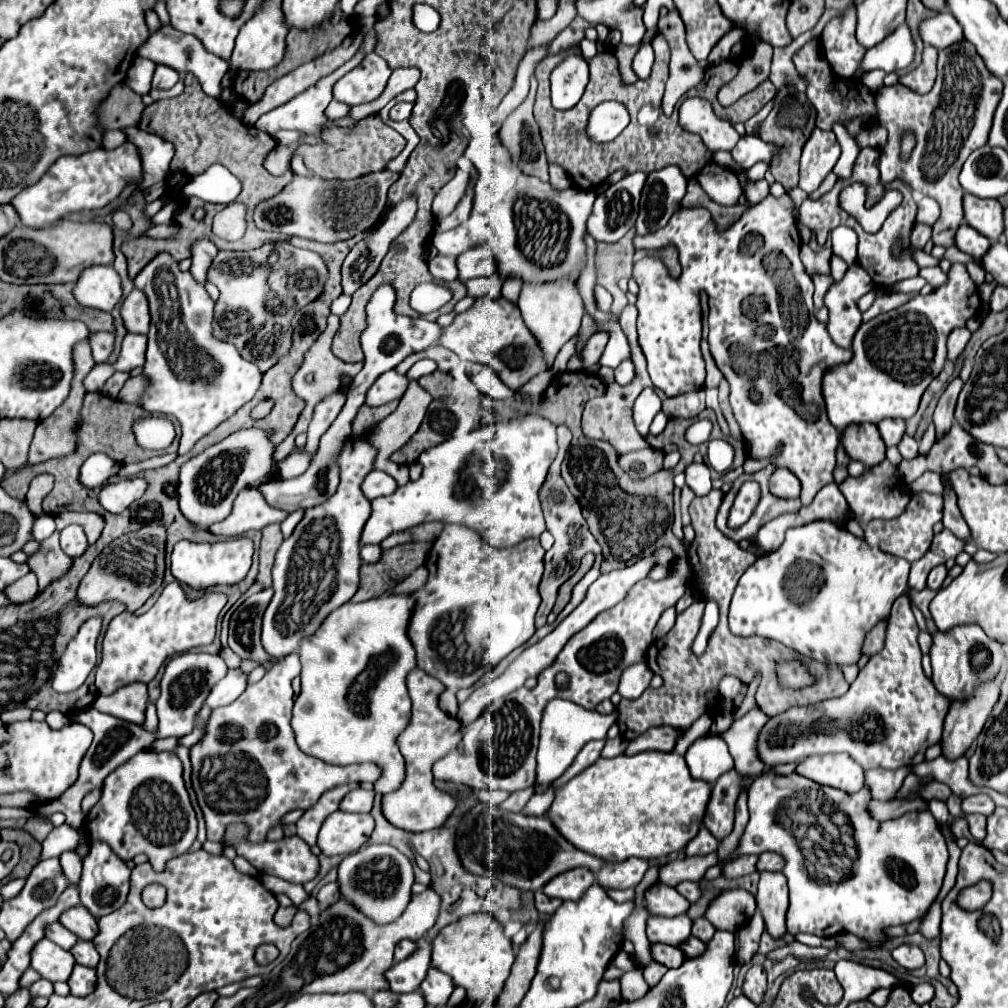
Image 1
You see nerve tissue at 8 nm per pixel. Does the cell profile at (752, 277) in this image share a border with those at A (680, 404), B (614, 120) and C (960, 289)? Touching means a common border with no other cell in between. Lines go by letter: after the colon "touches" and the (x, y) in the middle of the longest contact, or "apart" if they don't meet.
A: touches (677, 394)
B: apart
C: touches (822, 394)

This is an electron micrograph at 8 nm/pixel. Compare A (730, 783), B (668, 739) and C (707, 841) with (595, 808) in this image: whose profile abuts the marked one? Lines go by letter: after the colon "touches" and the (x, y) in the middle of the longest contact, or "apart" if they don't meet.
A: touches (705, 805)
B: touches (649, 750)
C: touches (693, 837)

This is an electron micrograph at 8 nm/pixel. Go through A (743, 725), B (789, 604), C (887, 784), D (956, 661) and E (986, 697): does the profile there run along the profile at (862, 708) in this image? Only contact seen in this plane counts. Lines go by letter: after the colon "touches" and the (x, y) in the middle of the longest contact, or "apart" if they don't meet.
A: touches (757, 745)
B: touches (892, 604)
C: touches (886, 768)
D: touches (939, 691)
E: touches (943, 721)

